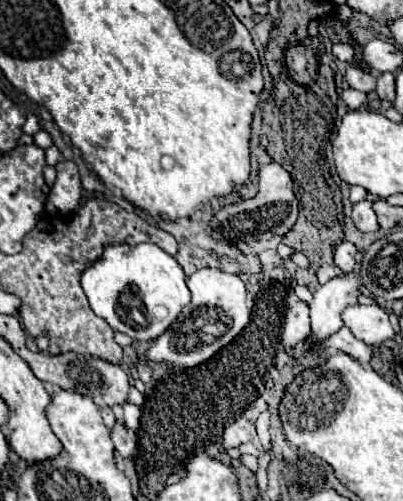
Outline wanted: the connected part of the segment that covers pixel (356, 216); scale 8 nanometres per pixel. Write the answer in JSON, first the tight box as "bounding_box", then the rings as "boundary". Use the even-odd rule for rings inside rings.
{"bounding_box":[352,199,378,233],"boundary":[[[364,199],[352,207],[352,223],[362,233],[376,233],[378,231],[376,213],[372,211],[372,203],[368,199]]]}

